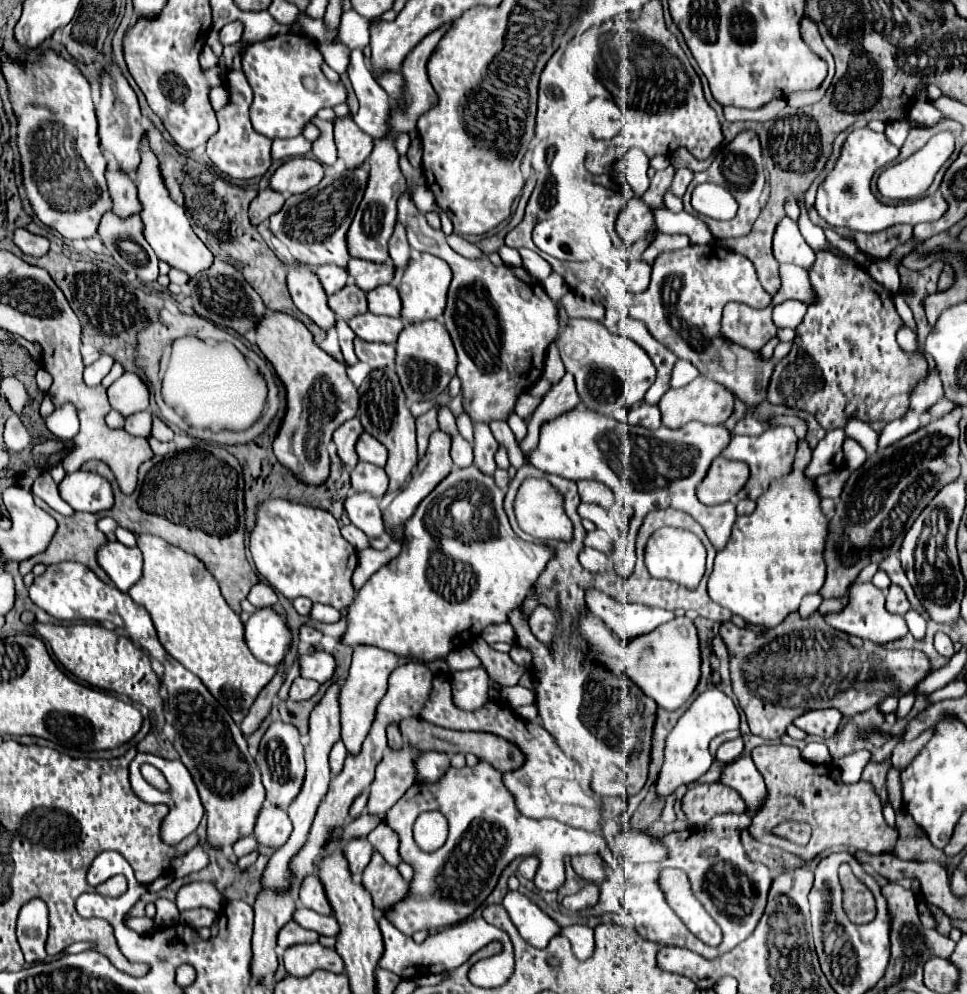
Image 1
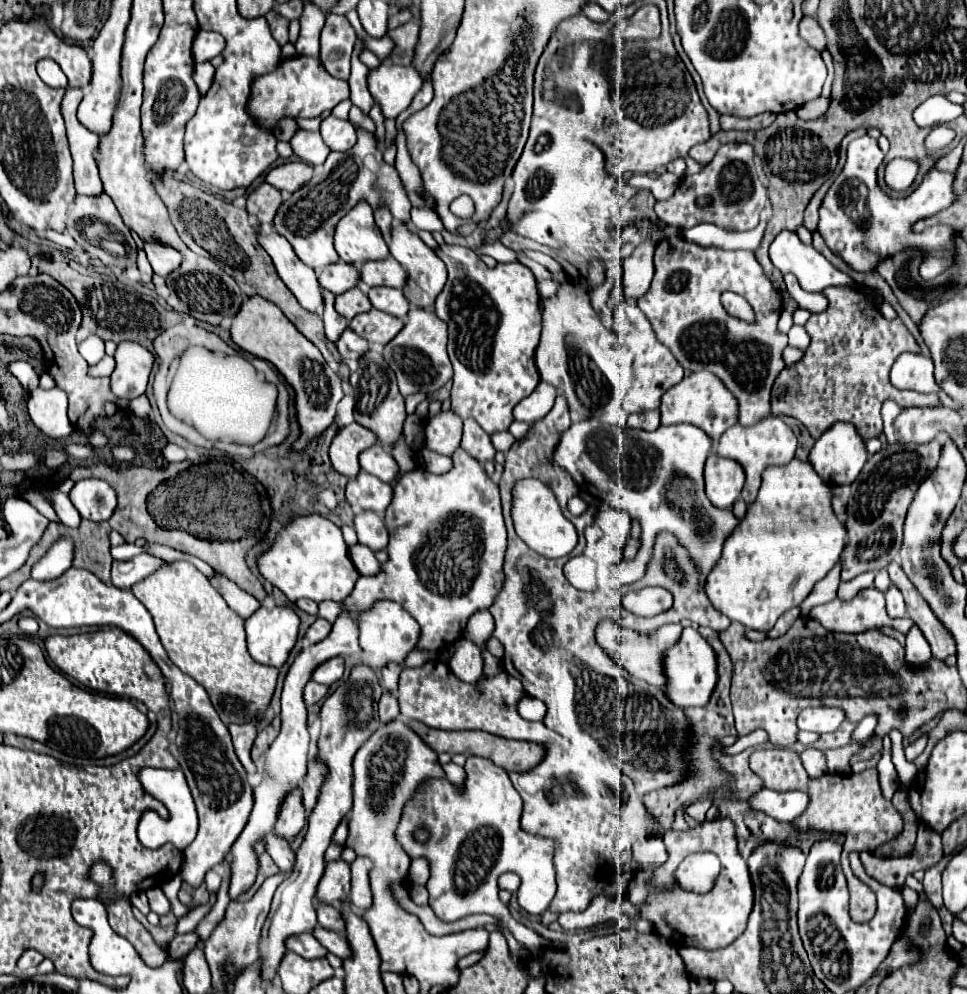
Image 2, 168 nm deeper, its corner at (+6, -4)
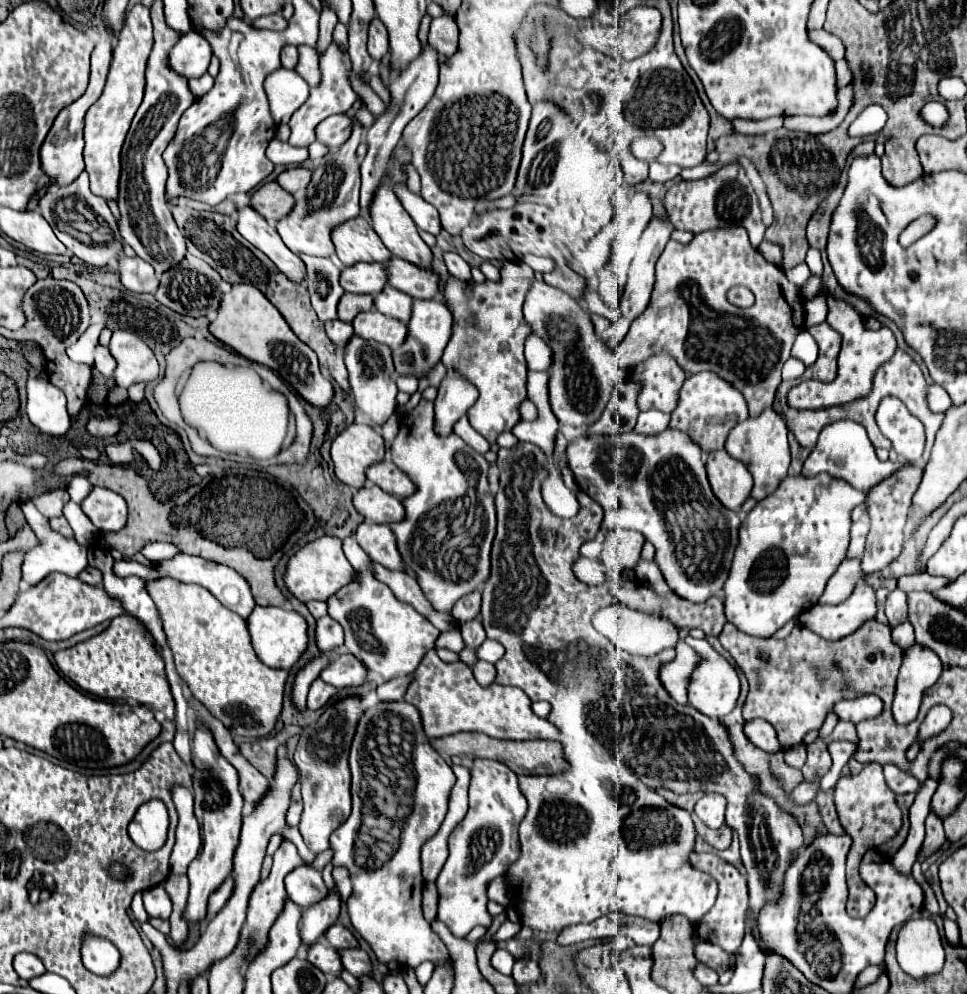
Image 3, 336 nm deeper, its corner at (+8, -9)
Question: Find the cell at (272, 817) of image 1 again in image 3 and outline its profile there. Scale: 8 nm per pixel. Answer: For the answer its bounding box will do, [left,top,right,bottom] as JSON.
[285,865,327,907]

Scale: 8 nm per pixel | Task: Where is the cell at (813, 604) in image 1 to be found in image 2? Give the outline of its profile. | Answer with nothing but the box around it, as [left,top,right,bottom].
[801,560,841,616]

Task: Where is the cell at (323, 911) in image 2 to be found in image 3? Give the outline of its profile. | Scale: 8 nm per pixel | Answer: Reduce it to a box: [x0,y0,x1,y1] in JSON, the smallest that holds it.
[323,923,357,949]

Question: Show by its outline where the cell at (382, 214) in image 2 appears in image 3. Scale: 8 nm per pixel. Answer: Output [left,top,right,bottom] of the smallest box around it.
[361,47,439,219]

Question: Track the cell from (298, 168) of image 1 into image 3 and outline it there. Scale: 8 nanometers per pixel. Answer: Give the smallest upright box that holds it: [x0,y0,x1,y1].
[277,167,311,195]

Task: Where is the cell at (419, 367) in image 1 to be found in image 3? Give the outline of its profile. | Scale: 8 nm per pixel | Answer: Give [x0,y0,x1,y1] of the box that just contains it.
[393,301,451,379]

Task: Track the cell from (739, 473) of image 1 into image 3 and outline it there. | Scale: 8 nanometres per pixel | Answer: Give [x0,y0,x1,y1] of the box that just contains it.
[707,451,753,511]

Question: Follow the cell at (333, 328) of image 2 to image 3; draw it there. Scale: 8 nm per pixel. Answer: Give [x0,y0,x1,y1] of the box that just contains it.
[301,255,345,323]

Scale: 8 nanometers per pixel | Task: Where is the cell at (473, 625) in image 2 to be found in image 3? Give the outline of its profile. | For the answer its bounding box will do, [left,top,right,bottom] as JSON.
[453,591,481,625]

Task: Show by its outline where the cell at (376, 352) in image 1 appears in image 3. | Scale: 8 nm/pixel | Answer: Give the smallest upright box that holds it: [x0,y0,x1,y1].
[325,319,353,347]

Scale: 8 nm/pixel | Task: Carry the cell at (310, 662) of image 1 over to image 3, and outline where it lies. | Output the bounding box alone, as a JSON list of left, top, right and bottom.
[321,653,367,687]

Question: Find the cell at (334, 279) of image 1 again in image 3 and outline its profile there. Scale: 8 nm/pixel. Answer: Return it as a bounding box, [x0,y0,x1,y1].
[339,263,385,295]

